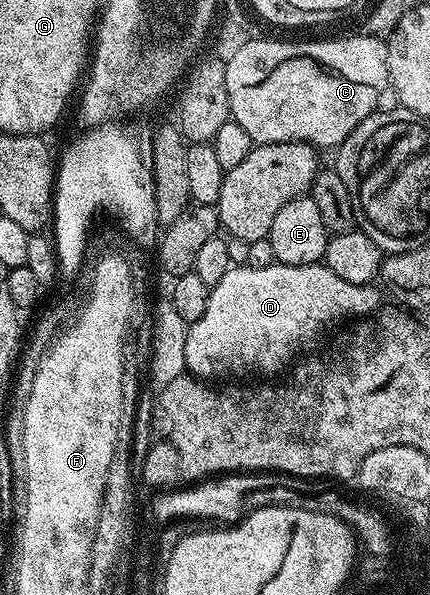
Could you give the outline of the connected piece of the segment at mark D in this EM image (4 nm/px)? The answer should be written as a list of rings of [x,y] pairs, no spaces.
[[[274,261],[269,267],[237,266],[238,265],[230,266],[229,271],[223,273],[223,281],[219,281],[219,285],[215,285],[210,290],[207,310],[203,312],[203,317],[199,317],[199,321],[189,324],[187,349],[185,350],[185,371],[202,381],[213,381],[216,375],[245,375],[248,371],[262,371],[262,373],[265,374],[262,376],[265,377],[272,376],[269,375],[272,371],[282,370],[281,372],[284,372],[286,368],[298,358],[296,355],[299,354],[300,351],[307,350],[332,323],[337,323],[340,319],[349,319],[352,315],[361,315],[357,317],[372,316],[374,312],[378,310],[378,308],[376,309],[377,302],[380,301],[382,295],[380,290],[378,290],[379,292],[376,291],[376,286],[368,283],[364,283],[363,285],[351,285],[351,281],[343,281],[343,277],[335,277],[335,273],[331,273],[331,269],[326,267],[324,262],[312,263],[311,265],[287,265],[286,263]]]

